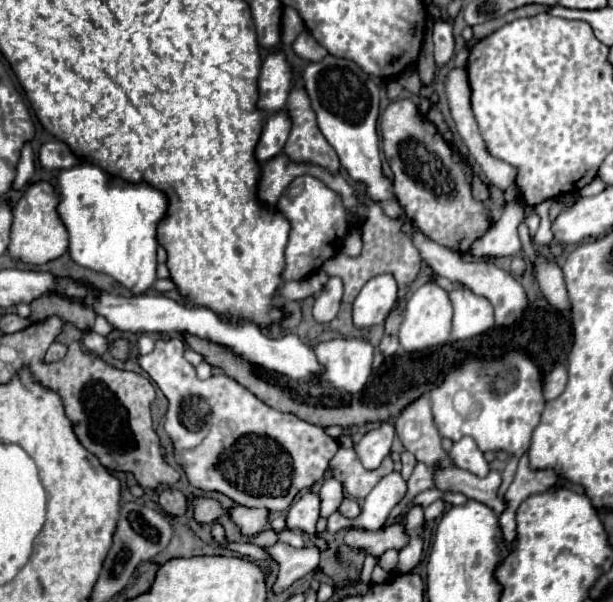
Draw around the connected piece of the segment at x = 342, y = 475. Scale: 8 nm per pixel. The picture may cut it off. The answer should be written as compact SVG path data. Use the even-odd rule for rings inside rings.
M339 449L329 465L331 475L345 487L349 497L365 499L369 489L373 489L385 475L393 471L393 461L387 457L379 469L367 471L355 455L355 449Z

